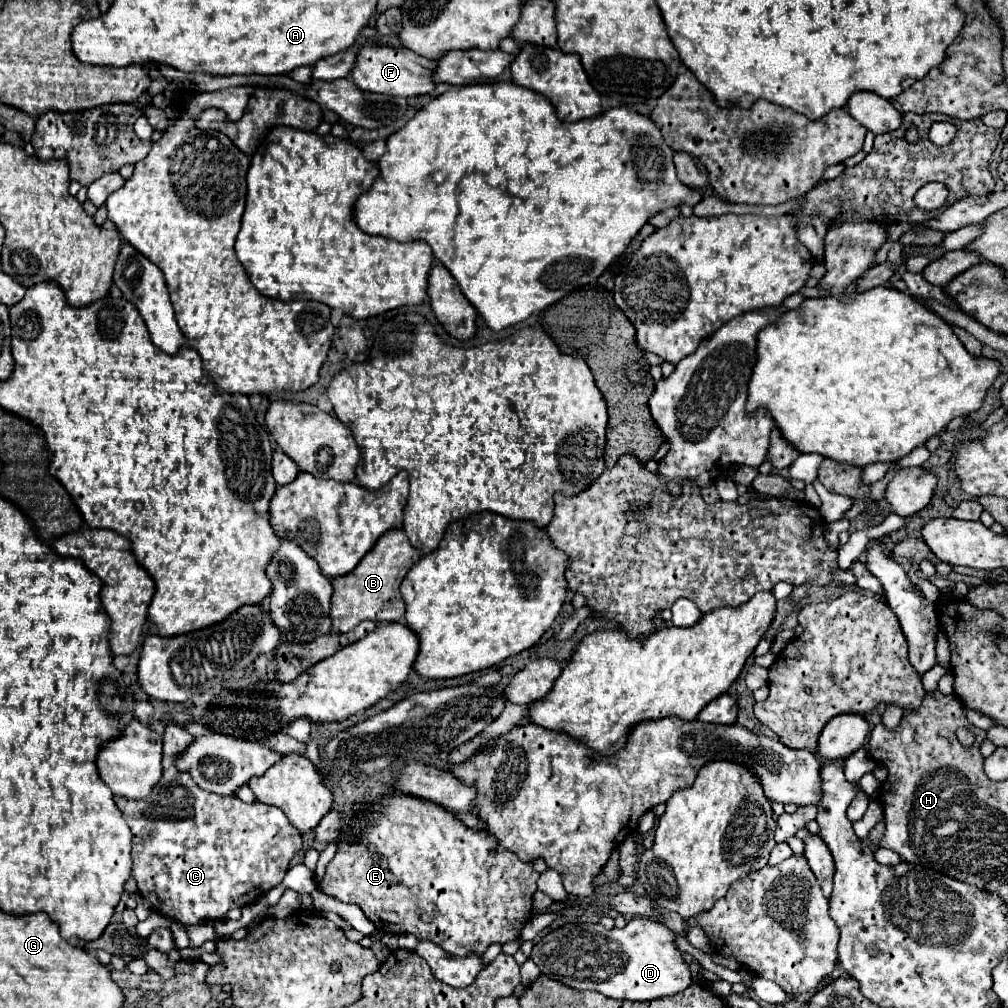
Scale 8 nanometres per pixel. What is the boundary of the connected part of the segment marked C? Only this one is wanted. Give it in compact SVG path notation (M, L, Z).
M174 722L166 724L166 730L164 730L164 758L162 758L164 776L162 776L162 780L158 782L158 786L154 788L154 792L152 792L148 798L144 798L144 800L128 800L128 798L122 798L122 796L116 796L116 798L114 798L118 810L122 812L126 824L130 826L132 836L134 836L134 838L132 838L132 878L134 878L136 884L138 884L138 892L140 892L142 898L150 904L150 908L152 908L154 912L160 912L160 914L168 916L170 920L176 920L176 922L180 922L180 924L184 924L184 926L194 926L194 924L200 924L202 920L220 920L220 918L226 916L228 910L232 910L232 908L242 908L242 906L246 906L246 904L252 904L256 898L260 898L260 894L266 894L268 890L272 890L274 886L278 886L278 884L282 882L286 870L290 868L290 860L292 860L294 854L302 848L302 836L300 836L300 832L288 822L288 818L284 816L284 812L282 812L280 808L268 806L268 804L264 804L264 802L260 802L260 800L256 800L256 802L252 802L252 804L246 804L246 802L242 802L238 796L220 796L220 794L206 792L206 790L202 790L198 784L192 782L190 774L178 772L176 766L174 766L174 762L172 762L172 758L174 758L176 754L184 752L186 746L188 746L192 740L194 740L194 736L192 736L184 726L174 724Z

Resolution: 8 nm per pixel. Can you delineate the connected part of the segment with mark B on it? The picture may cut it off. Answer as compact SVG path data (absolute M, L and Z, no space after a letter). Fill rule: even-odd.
M402 528L388 530L378 538L378 544L360 560L360 564L346 576L334 578L334 594L332 594L332 630L334 632L350 632L360 622L372 620L376 624L382 622L402 622L404 620L404 600L400 596L400 584L406 572L420 560L420 550L414 548Z

